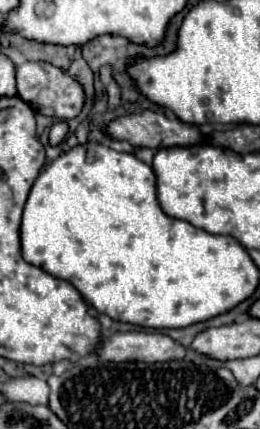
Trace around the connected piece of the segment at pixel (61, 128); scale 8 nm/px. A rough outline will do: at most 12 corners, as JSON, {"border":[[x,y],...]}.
{"border":[[65,121],[50,129],[49,144],[59,145],[68,134]]}

